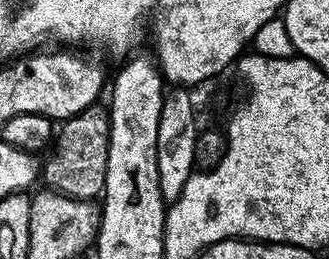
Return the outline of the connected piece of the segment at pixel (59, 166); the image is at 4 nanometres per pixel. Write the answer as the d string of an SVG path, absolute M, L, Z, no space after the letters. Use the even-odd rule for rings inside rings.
M95 106L85 108L80 114L65 121L56 132L56 148L54 157L44 164L44 180L55 192L63 192L65 196L71 196L77 200L97 201L106 190L106 175L108 174L108 146L110 145L110 113L105 107Z

